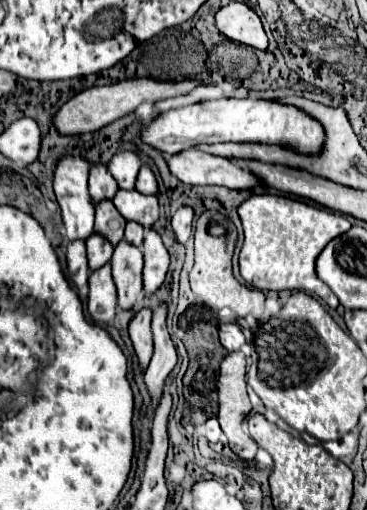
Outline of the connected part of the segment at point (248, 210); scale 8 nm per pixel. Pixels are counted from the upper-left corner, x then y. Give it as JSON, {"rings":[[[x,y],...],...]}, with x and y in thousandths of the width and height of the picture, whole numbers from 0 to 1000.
{"rings":[[[684,382],[673,394],[651,402],[651,425],[668,453],[668,473],[651,496],[657,543],[722,571],[831,571],[842,578],[864,578],[902,606],[924,598],[907,571],[864,543],[858,508],[886,488],[886,480],[951,453],[956,437],[907,414],[847,406],[826,394],[771,386],[771,382]]]}

